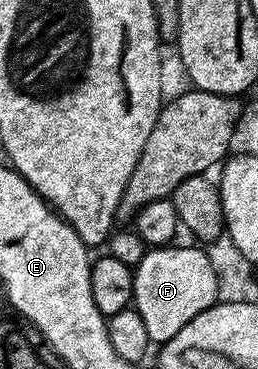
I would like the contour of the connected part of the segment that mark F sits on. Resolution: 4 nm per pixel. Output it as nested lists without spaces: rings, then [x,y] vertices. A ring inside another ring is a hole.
[[[153,247],[149,254],[132,270],[132,304],[147,327],[150,342],[169,341],[195,315],[218,304],[217,280],[209,262],[209,254],[201,249],[173,249],[174,247]]]

